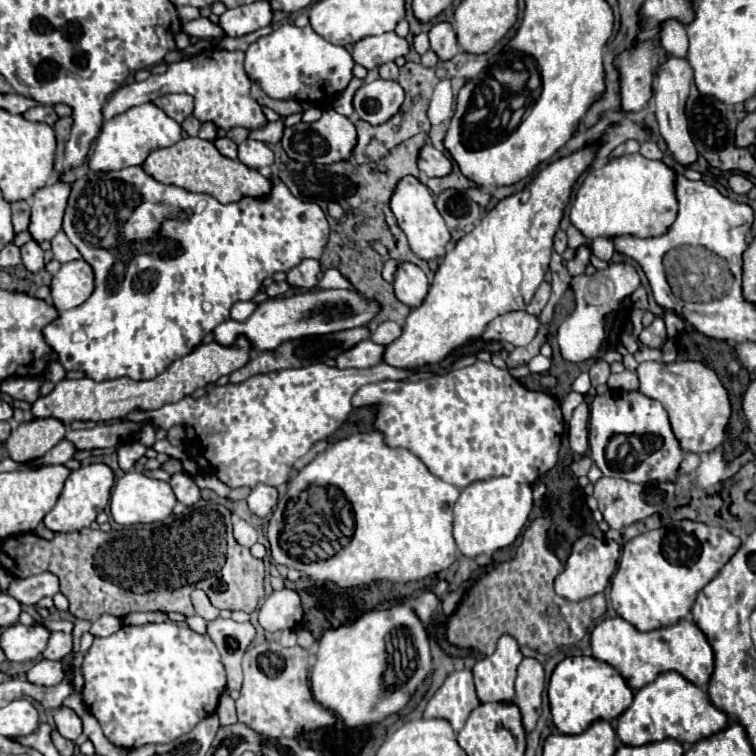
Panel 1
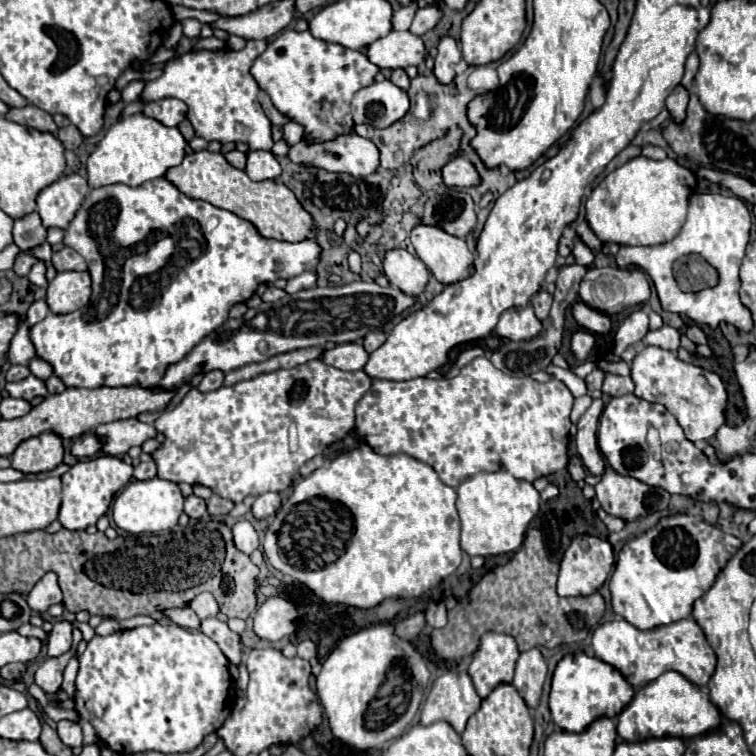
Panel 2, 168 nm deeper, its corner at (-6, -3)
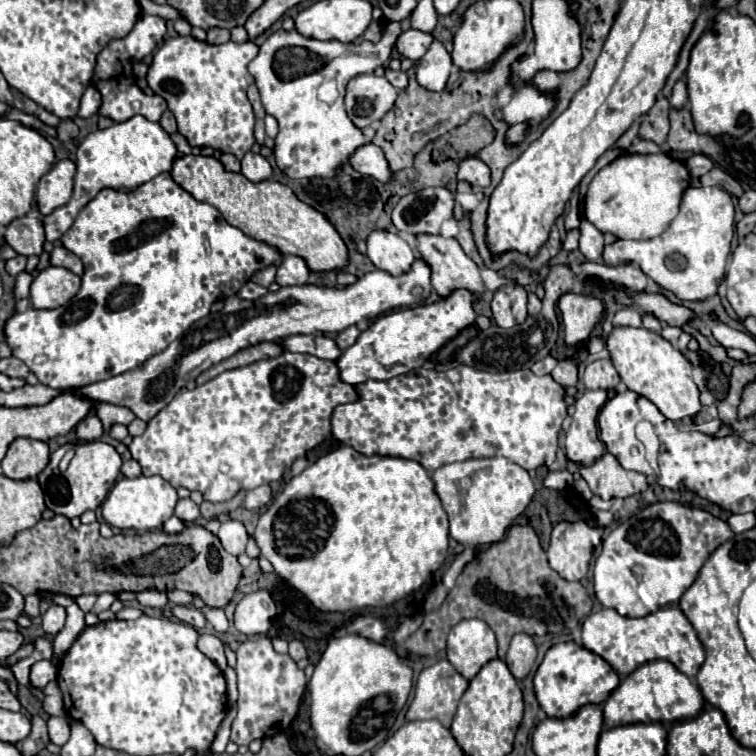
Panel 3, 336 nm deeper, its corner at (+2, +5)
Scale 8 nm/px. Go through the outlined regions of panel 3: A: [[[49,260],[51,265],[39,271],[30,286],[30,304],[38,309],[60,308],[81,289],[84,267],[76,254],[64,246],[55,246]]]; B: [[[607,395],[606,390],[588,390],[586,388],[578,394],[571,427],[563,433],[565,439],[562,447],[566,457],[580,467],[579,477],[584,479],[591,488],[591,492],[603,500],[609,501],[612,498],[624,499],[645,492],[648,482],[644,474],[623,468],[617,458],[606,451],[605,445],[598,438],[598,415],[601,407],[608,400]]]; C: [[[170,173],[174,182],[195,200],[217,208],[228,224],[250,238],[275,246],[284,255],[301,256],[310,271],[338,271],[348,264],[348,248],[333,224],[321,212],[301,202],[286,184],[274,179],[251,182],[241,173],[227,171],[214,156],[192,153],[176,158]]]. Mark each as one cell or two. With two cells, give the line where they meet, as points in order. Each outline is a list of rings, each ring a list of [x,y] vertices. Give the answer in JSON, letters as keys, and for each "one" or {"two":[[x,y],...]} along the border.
{"A":{"two":[[51,265],[66,267],[80,277]]},"B":{"two":[[606,451],[588,465],[580,467]]},"C":"one"}

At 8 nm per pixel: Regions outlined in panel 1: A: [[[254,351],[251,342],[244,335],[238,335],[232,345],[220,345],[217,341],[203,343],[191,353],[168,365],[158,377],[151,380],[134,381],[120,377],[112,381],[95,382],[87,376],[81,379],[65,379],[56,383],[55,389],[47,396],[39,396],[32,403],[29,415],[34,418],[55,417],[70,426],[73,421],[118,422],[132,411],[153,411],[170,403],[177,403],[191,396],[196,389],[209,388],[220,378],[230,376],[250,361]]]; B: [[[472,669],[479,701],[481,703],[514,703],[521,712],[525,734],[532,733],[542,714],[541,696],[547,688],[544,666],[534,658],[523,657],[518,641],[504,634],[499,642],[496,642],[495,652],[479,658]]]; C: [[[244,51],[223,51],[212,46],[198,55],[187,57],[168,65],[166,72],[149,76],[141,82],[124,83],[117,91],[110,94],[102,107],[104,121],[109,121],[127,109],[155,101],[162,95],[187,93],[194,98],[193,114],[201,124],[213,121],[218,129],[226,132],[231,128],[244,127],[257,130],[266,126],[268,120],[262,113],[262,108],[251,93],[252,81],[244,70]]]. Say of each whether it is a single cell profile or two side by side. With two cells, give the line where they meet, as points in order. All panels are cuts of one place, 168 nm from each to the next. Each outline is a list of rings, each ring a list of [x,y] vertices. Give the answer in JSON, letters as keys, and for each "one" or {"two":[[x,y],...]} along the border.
{"A":"one","B":{"two":[[524,657],[519,662],[515,674],[513,702]]},"C":"one"}

